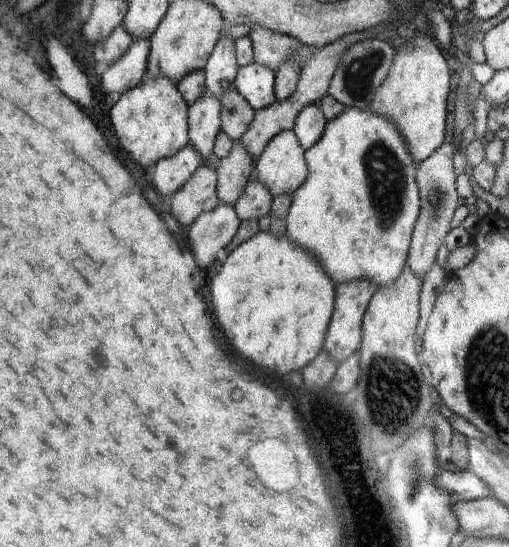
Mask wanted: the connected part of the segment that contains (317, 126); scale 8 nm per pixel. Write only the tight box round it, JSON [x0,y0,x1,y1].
[293,105,326,150]

